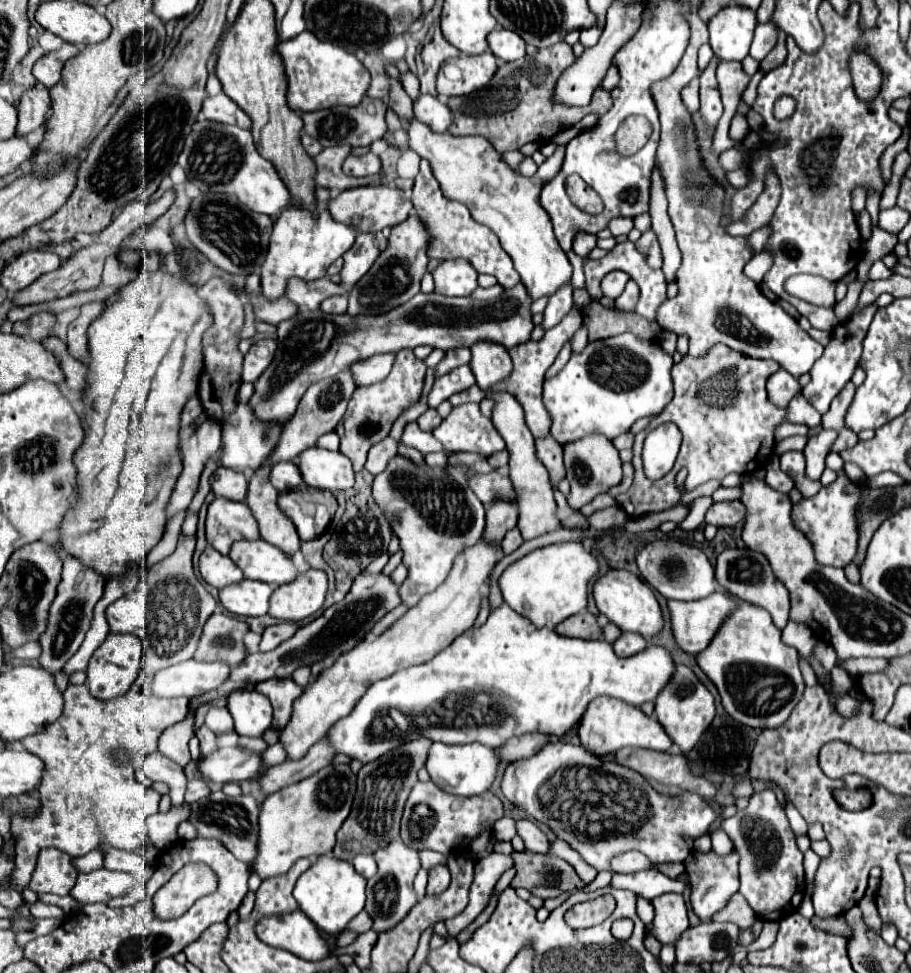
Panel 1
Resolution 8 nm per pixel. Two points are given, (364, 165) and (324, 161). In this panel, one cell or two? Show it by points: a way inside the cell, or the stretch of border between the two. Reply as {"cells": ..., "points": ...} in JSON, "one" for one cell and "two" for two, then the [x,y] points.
{"cells":"two","points":[[351,154],[342,165],[343,172],[346,175],[351,175],[357,178],[369,177]]}

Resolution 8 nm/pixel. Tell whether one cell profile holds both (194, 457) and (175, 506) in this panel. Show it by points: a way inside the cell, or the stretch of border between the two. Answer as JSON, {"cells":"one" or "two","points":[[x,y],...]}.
{"cells":"one","points":[[186,482]]}

